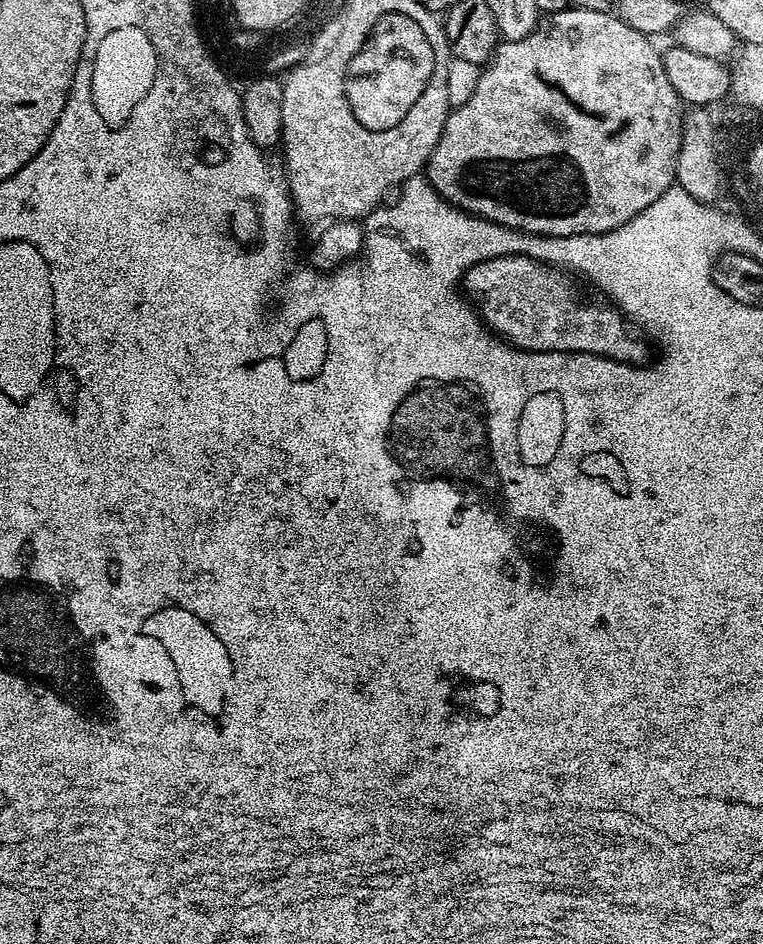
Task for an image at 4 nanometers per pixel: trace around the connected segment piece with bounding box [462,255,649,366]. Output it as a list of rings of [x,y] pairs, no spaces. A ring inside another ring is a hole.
[[[499,256],[478,262],[464,272],[462,288],[485,325],[505,344],[521,352],[585,352],[605,356],[618,364],[643,365],[647,361],[644,359],[648,356],[649,341],[633,331],[615,304],[595,291],[587,292],[575,279],[579,280],[571,271],[546,264],[543,260],[529,256]]]

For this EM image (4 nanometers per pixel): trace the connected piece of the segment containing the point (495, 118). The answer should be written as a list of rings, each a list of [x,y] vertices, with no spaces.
[[[579,6],[554,13],[548,32],[535,30],[522,41],[504,40],[490,63],[481,71],[472,97],[449,111],[442,138],[438,146],[434,146],[432,157],[426,165],[429,184],[453,208],[519,232],[530,232],[533,236],[602,236],[631,223],[648,206],[658,202],[663,192],[673,187],[685,118],[685,113],[680,112],[681,98],[674,86],[670,86],[670,78],[666,78],[663,55],[659,51],[656,53],[652,44],[648,36],[632,29],[619,15],[596,13],[594,9]]]

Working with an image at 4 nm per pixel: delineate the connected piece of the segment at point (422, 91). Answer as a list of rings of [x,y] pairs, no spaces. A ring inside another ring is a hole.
[[[388,10],[376,16],[360,38],[356,48],[356,124],[372,134],[386,134],[400,122],[410,120],[410,112],[416,104],[426,98],[428,88],[434,82],[438,68],[438,46],[450,46],[446,28],[439,19],[424,24],[420,18],[400,10]]]

